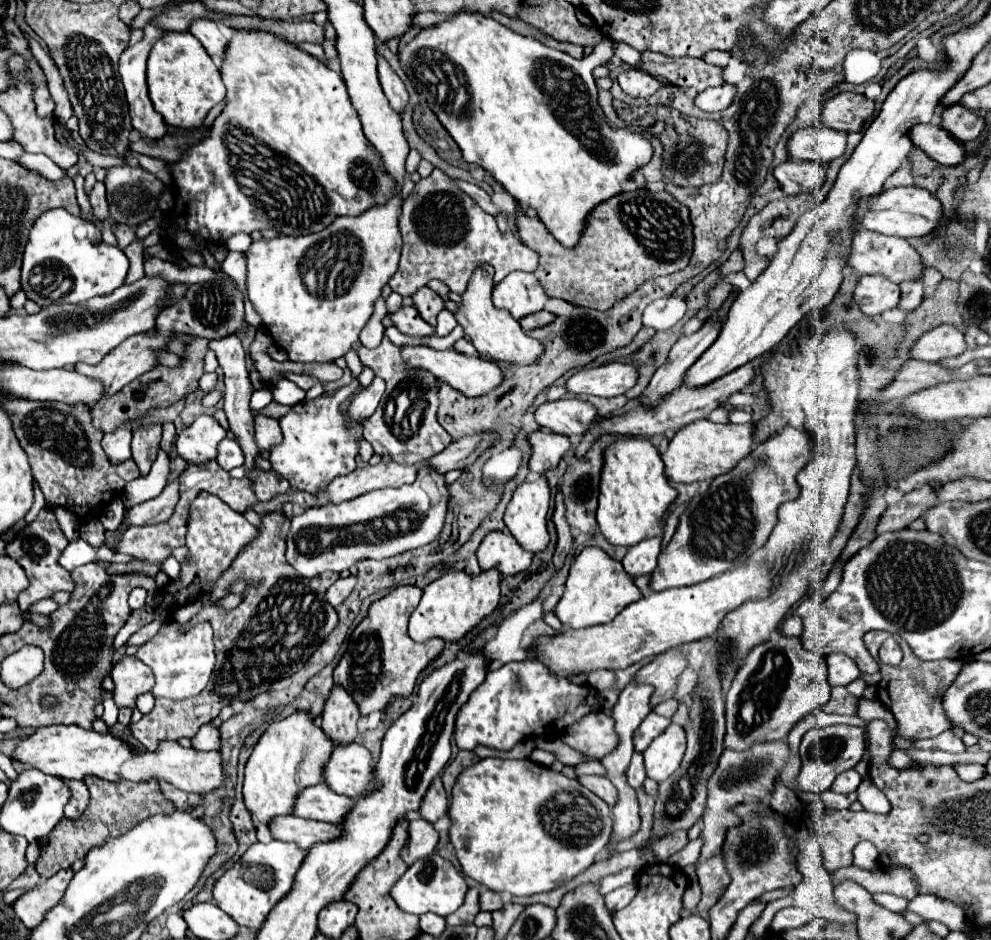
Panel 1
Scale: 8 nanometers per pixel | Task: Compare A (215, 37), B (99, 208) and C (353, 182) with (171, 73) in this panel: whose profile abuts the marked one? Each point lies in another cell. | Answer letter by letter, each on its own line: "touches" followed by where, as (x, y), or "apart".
A: touches (205, 48)
B: apart
C: touches (223, 81)

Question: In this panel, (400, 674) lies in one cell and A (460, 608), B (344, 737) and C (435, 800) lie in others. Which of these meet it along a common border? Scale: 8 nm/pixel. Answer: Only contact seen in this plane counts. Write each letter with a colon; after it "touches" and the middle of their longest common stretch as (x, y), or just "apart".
A: touches (408, 627)
B: touches (351, 697)
C: apart

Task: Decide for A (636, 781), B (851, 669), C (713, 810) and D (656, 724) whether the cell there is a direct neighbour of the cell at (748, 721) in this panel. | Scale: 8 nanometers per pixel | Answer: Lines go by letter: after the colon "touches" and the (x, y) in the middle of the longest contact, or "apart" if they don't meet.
A: apart
B: touches (827, 675)
C: touches (754, 744)
D: apart

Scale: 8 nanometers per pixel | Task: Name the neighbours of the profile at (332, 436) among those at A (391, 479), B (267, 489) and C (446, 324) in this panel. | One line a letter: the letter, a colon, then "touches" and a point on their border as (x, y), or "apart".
A: touches (336, 477)
B: touches (283, 477)
C: apart

